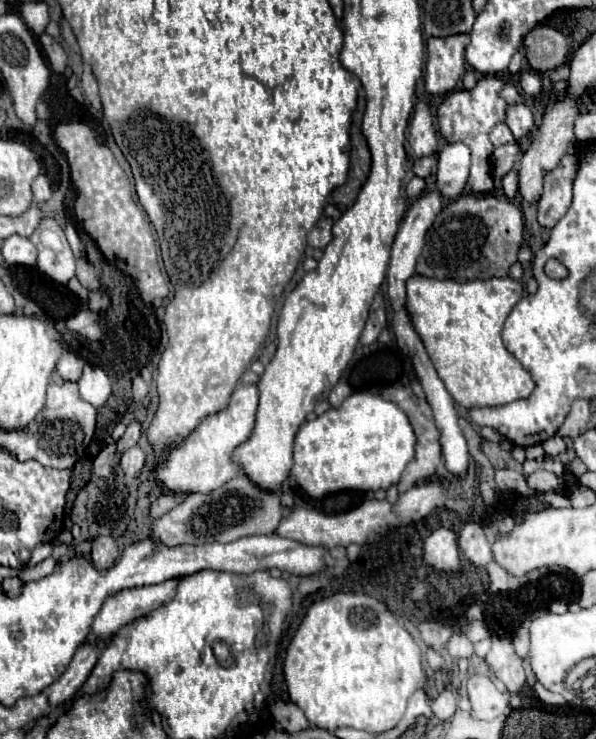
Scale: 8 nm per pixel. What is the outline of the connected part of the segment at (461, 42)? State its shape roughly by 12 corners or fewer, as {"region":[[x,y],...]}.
{"region":[[467,34],[427,40],[425,90],[463,78]]}

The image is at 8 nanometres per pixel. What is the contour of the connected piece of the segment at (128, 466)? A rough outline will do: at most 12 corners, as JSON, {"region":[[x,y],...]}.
{"region":[[139,446],[121,456],[121,468],[127,476],[143,468],[145,456]]}

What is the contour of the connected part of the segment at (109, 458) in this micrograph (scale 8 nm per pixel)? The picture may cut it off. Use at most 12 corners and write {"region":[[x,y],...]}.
{"region":[[105,446],[93,460],[93,474],[111,476],[115,446]]}

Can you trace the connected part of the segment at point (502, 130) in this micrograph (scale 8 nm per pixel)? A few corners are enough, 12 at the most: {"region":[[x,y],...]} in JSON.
{"region":[[497,124],[491,130],[493,146],[515,142],[507,124]]}

